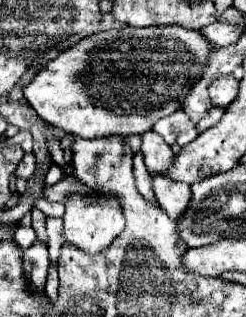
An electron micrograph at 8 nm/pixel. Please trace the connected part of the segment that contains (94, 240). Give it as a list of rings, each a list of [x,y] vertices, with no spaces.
[[[75,194],[69,196],[65,202],[65,216],[63,216],[63,238],[65,244],[73,244],[79,250],[87,252],[87,254],[97,254],[105,248],[111,246],[111,242],[121,234],[121,230],[125,228],[125,218],[123,218],[123,210],[119,208],[119,202],[111,196],[103,196],[99,194],[99,200],[93,204],[85,204],[83,196]]]

